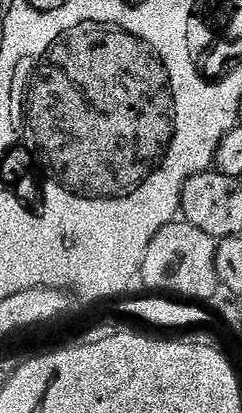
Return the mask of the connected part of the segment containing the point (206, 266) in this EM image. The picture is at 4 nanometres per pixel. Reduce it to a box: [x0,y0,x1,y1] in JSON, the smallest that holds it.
[142,222,221,302]

